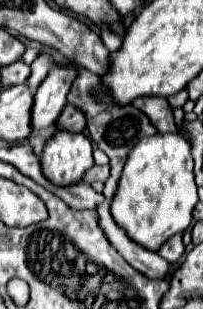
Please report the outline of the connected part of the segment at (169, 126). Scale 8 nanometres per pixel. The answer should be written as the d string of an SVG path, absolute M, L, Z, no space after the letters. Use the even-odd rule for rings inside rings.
M141 97L141 99L133 101L133 107L141 109L151 119L151 123L157 127L159 133L173 133L173 131L177 131L175 121L173 121L173 113L171 113L171 107L169 107L167 99Z

